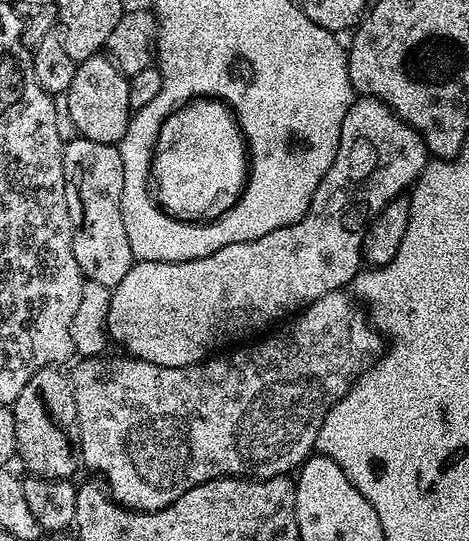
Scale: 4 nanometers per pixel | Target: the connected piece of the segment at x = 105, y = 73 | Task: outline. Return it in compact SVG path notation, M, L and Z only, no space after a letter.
M103 53L78 63L74 80L70 80L66 101L68 118L76 129L73 131L86 140L98 140L98 144L119 144L128 127L128 120L134 113L130 108L128 78L112 63L111 58Z

